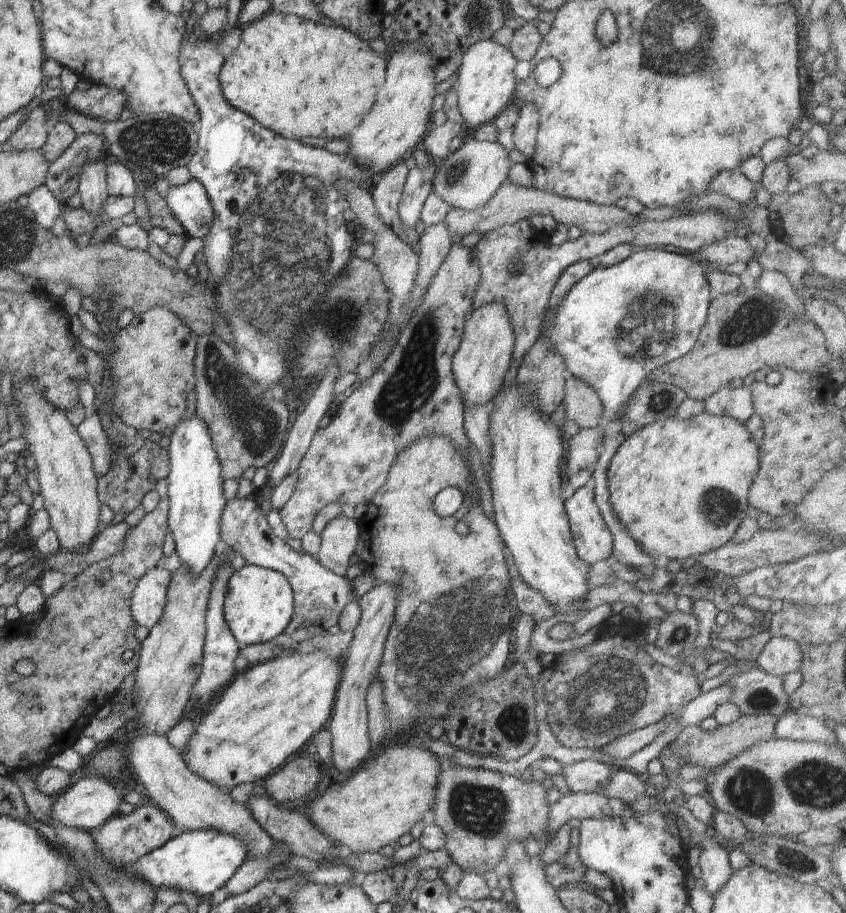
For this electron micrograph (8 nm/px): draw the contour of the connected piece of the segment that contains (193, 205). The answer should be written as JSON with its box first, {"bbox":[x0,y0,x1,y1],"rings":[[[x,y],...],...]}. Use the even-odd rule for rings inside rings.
{"bbox":[165,179,215,239],"rings":[[[196,179],[177,187],[170,186],[165,199],[188,238],[203,239],[210,232],[215,214],[204,187]]]}

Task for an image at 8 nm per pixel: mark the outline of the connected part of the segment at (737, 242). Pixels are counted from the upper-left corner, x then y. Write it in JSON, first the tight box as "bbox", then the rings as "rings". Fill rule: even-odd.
{"bbox":[698,235,754,265],"rings":[[[743,235],[728,236],[719,243],[706,245],[698,250],[699,255],[705,258],[704,263],[728,265],[734,262],[747,264],[754,259],[754,249]]]}

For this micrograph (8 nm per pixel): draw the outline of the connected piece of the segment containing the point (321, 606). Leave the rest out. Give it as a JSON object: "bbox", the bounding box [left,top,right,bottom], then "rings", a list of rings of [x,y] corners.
{"bbox":[220,497,353,642],"rings":[[[234,497],[227,501],[220,521],[220,543],[236,552],[241,563],[272,569],[286,577],[294,595],[292,620],[284,634],[294,642],[314,639],[327,626],[336,626],[342,609],[353,599],[353,582],[345,575],[329,571],[315,557],[294,551],[286,541],[277,537],[260,512],[255,501]]]}

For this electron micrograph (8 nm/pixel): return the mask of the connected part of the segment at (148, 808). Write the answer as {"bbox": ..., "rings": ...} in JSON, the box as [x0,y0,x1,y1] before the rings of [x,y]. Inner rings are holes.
{"bbox":[92,804,176,869],"rings":[[[152,804],[140,805],[131,814],[116,814],[104,821],[104,824],[92,832],[98,852],[108,864],[120,869],[128,863],[136,862],[141,856],[160,848],[170,839],[176,837],[172,820]]]}

